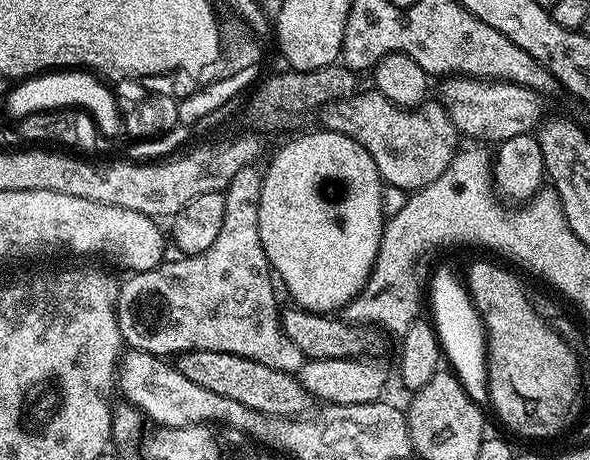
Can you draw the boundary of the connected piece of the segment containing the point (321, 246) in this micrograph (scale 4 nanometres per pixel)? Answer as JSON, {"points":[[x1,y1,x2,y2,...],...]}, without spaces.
{"points":[[320,130,321,132,309,132,306,136,297,136,289,140,273,156,269,169,264,169,261,177,261,197,259,198,259,238,263,242,265,257,269,259,269,267,275,273,276,279,285,283,287,291,293,295,292,303,298,308,304,308,306,312,320,312,333,314,344,309,346,304,355,299,373,268,374,258,377,256,378,244,381,241,381,229,383,227,383,215,380,206,380,194,383,181,371,154,359,146,351,138,347,138,338,132]]}

